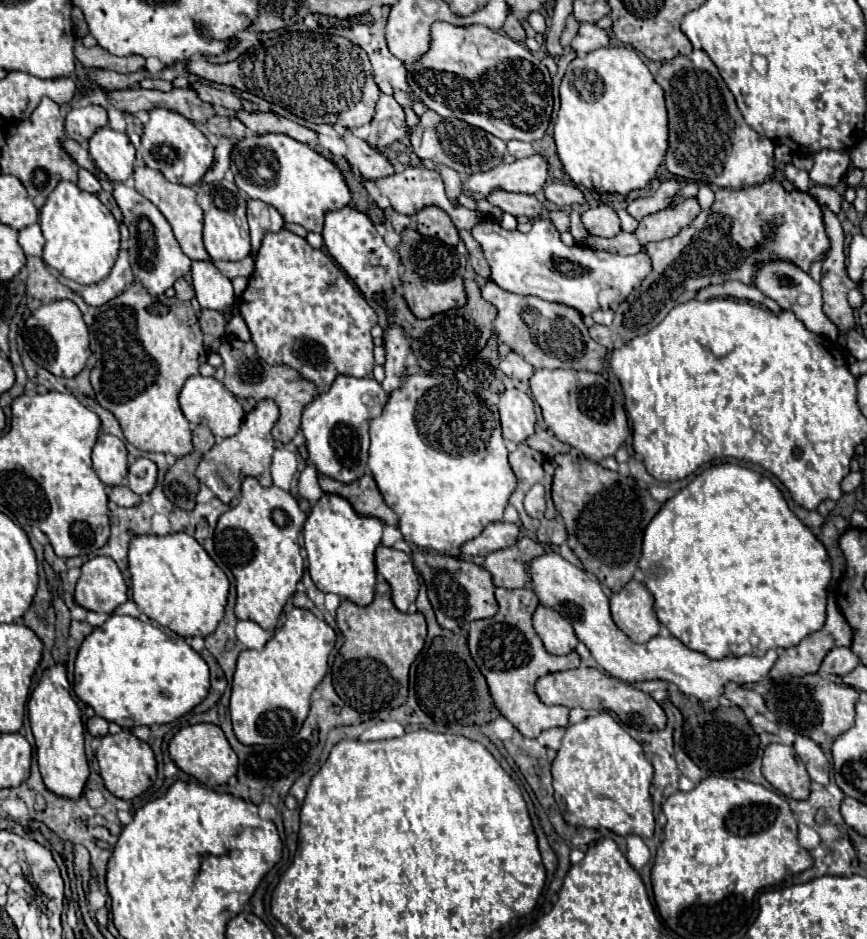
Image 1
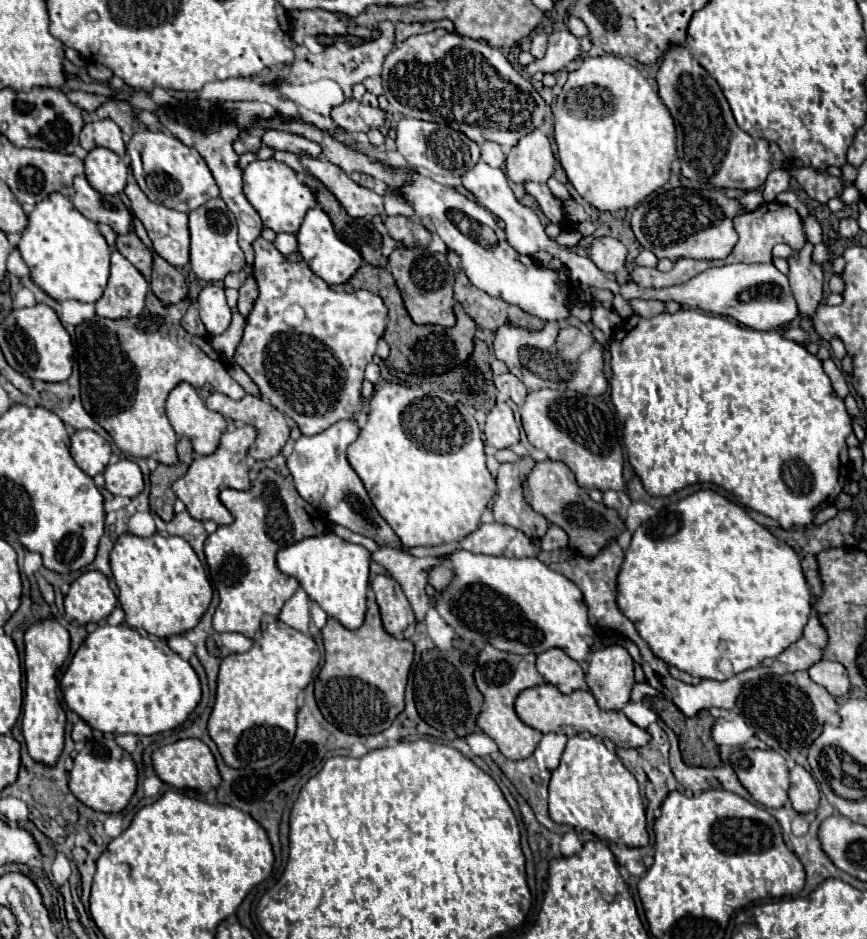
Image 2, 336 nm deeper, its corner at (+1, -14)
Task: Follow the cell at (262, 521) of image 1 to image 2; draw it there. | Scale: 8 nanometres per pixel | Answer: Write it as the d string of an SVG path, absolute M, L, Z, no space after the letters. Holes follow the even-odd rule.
M263 468L257 474L251 490L241 492L241 490L227 488L221 492L219 498L227 506L227 510L233 514L235 520L229 526L219 526L217 532L205 540L205 556L207 556L207 564L211 572L211 582L219 592L219 606L213 616L213 628L217 632L239 632L239 634L245 634L247 638L255 638L255 634L261 628L263 616L279 616L285 600L289 600L299 588L299 582L295 578L283 574L277 568L275 554L281 548L295 544L303 538L321 536L325 532L325 524L321 514L299 496L299 492L295 490L293 478L281 476L269 468Z

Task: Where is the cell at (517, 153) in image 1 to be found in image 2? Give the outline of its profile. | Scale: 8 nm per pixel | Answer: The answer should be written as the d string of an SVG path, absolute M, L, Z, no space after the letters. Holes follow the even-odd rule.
M485 142L481 146L481 160L487 162L489 166L493 166L493 168L501 168L503 162L505 162L505 152L503 152L503 148L499 144Z

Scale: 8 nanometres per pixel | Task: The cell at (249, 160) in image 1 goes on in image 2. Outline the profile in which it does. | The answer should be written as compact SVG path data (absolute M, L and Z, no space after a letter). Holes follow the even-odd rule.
M255 160L243 170L243 192L251 206L259 212L263 224L273 232L297 234L307 210L317 206L315 194L303 182L299 182L293 168L277 160Z

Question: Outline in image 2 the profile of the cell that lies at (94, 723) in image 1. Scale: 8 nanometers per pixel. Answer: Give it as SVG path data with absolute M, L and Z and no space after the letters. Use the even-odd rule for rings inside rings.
M81 720L81 722L77 722L75 726L73 726L73 732L71 732L71 736L73 736L73 740L75 742L79 742L79 740L91 740L93 736L91 736L91 728Z

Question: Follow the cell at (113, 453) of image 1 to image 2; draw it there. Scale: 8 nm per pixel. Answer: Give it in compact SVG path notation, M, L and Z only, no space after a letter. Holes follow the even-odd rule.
M79 430L71 436L71 456L77 462L77 466L89 474L97 476L101 474L111 458L111 446L109 442L99 436L93 430Z

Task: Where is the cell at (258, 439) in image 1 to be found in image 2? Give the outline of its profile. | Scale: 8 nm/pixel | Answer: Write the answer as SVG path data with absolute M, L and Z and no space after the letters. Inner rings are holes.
M243 426L243 428L237 428L233 432L225 432L221 436L219 448L209 456L195 456L187 474L173 484L177 498L187 506L187 512L195 520L203 520L203 522L215 520L217 524L231 524L233 522L231 512L219 500L219 492L223 488L237 488L237 490L251 488L251 480L249 480L251 468L247 466L245 458L247 458L247 450L255 442L255 438L257 438L257 432L253 426Z

